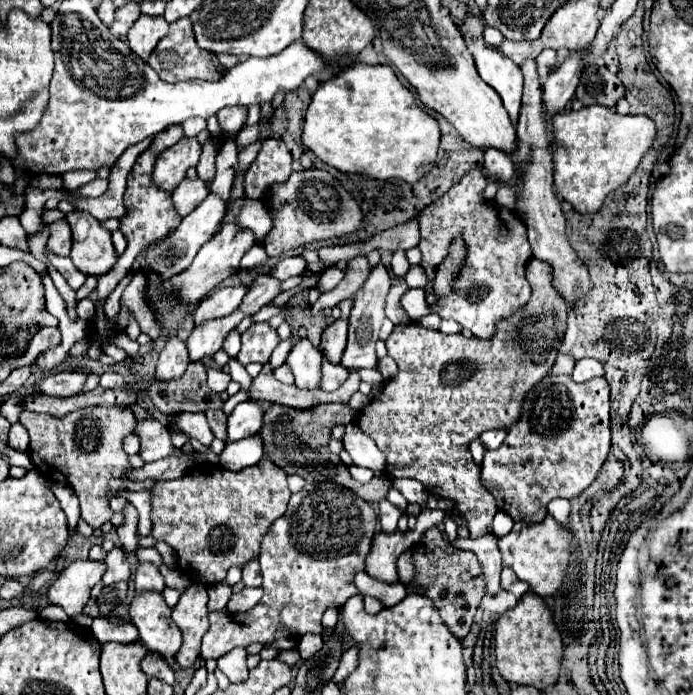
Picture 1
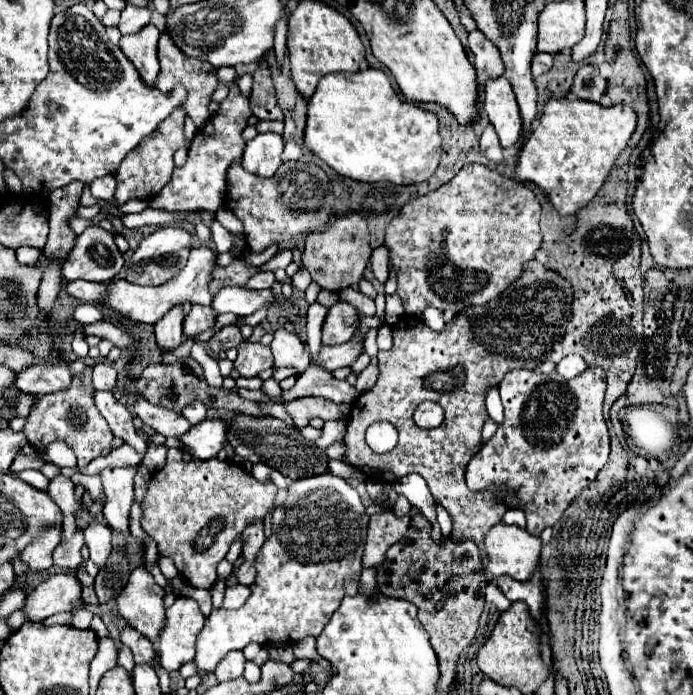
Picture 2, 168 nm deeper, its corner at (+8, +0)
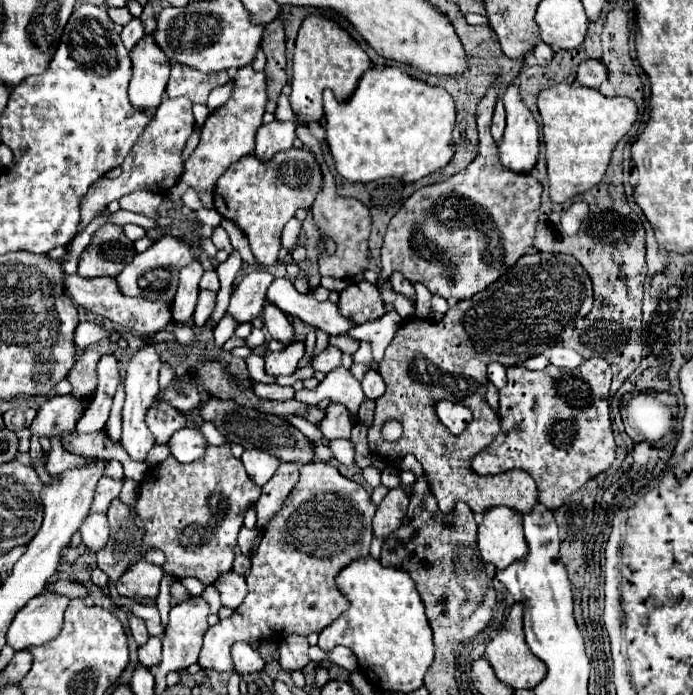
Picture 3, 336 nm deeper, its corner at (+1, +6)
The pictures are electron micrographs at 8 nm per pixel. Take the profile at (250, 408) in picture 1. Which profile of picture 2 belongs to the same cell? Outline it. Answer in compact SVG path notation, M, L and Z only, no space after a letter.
M201 421L193 425L179 443L183 445L183 451L195 459L207 461L215 457L221 449L225 439L225 427L227 421Z

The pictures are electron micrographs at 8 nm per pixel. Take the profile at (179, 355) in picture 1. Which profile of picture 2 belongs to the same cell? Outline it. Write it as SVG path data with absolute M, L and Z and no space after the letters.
M173 307L171 311L167 311L159 323L155 325L155 339L159 347L165 349L175 349L177 345L181 345L183 341L183 309L181 307Z

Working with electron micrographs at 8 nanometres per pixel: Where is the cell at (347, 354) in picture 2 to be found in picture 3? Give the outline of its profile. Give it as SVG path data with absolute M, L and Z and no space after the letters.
M328 345L328 349L324 349L314 361L312 361L312 367L316 371L322 371L322 373L330 373L332 369L340 367L342 365L342 351L334 345Z

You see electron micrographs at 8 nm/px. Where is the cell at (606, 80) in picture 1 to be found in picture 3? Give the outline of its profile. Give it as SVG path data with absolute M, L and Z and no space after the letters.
M588 59L584 61L580 67L578 67L578 83L584 85L584 87L592 87L592 89L598 89L606 79L608 79L608 71L606 67L596 61L596 59Z

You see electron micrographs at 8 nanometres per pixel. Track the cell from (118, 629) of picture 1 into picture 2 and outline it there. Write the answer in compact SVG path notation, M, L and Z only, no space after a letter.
M123 647L123 649L121 649L119 659L117 659L117 665L121 665L123 669L127 669L129 677L133 677L133 667L135 667L135 661L133 661L133 655L131 655L131 651L129 651L127 647Z

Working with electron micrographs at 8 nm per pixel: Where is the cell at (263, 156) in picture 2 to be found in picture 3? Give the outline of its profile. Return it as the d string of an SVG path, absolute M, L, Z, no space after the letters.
M272 121L268 125L262 125L256 133L256 149L254 155L260 161L270 161L276 153L292 149L294 141L294 129L296 125L292 121Z

